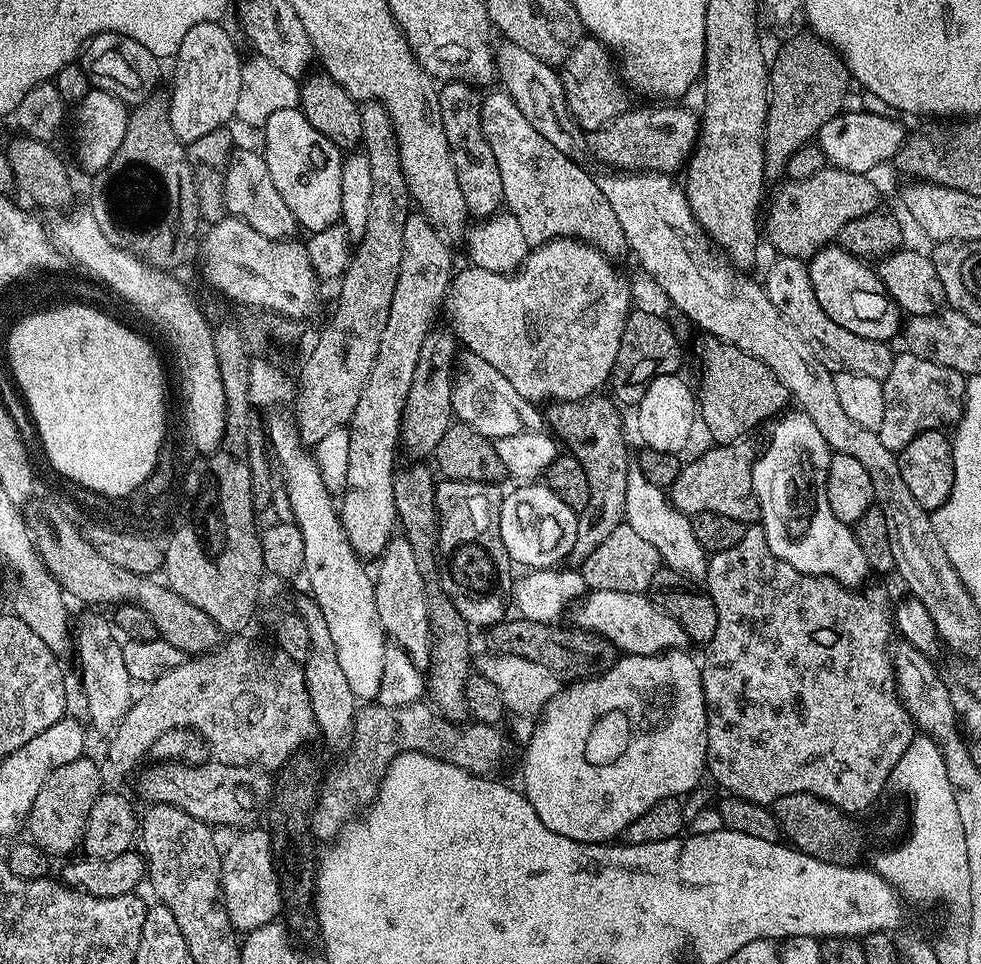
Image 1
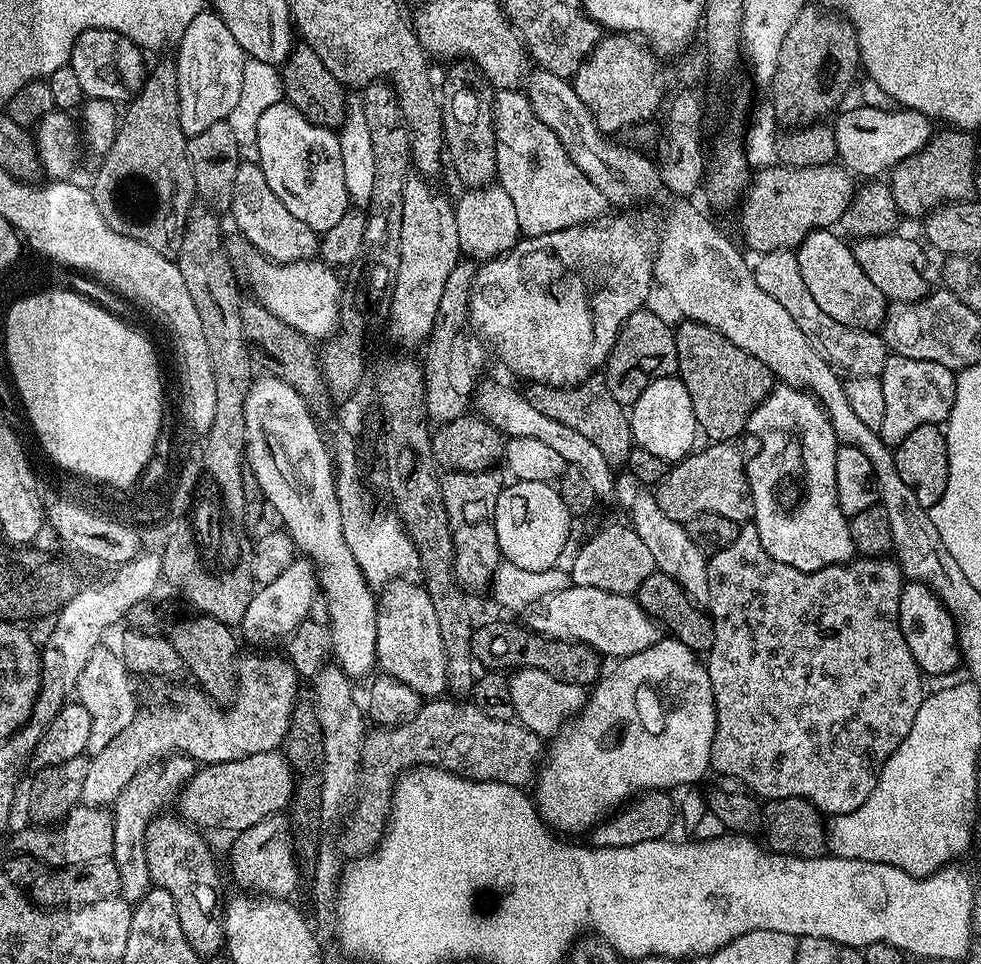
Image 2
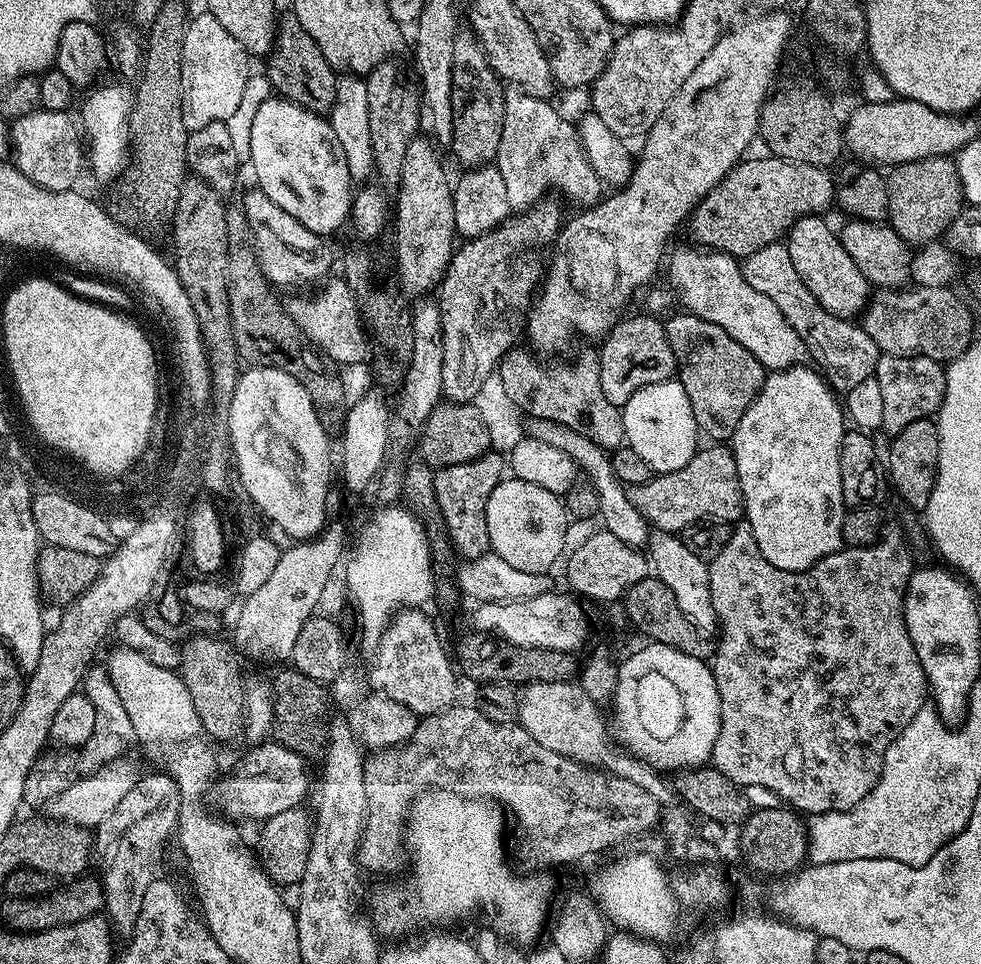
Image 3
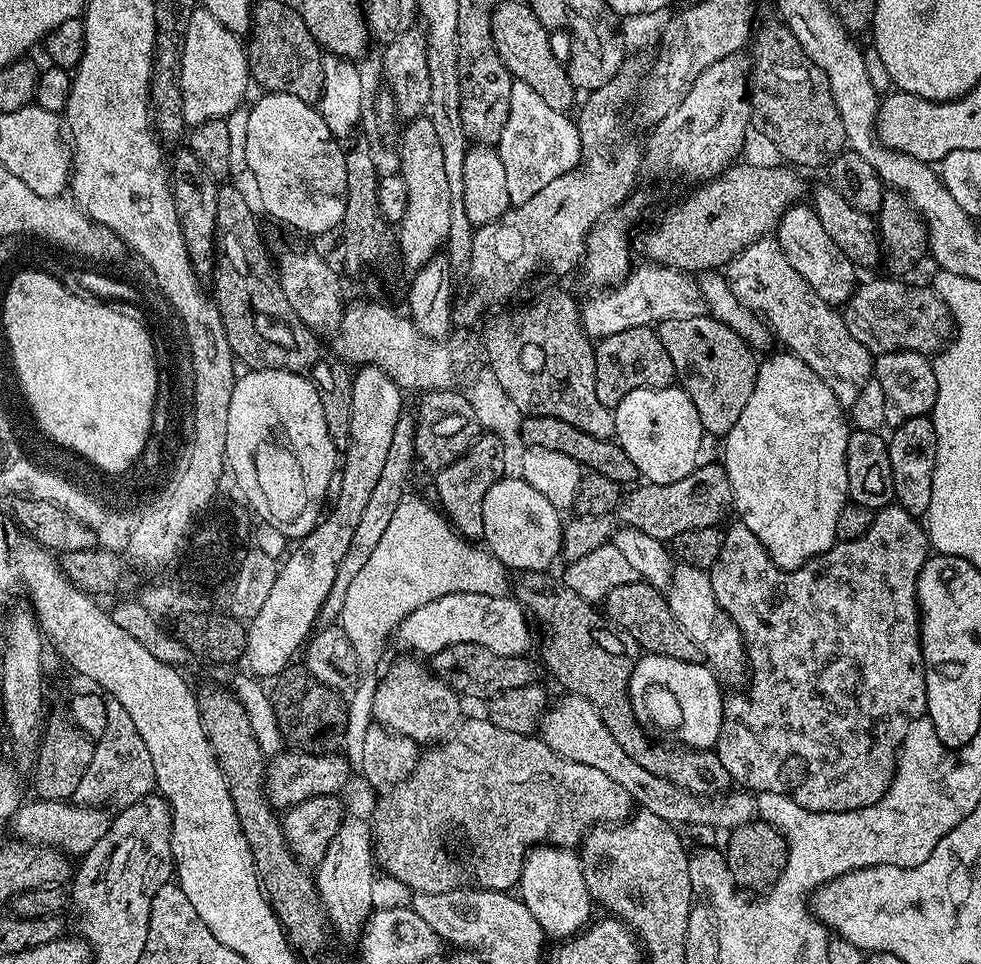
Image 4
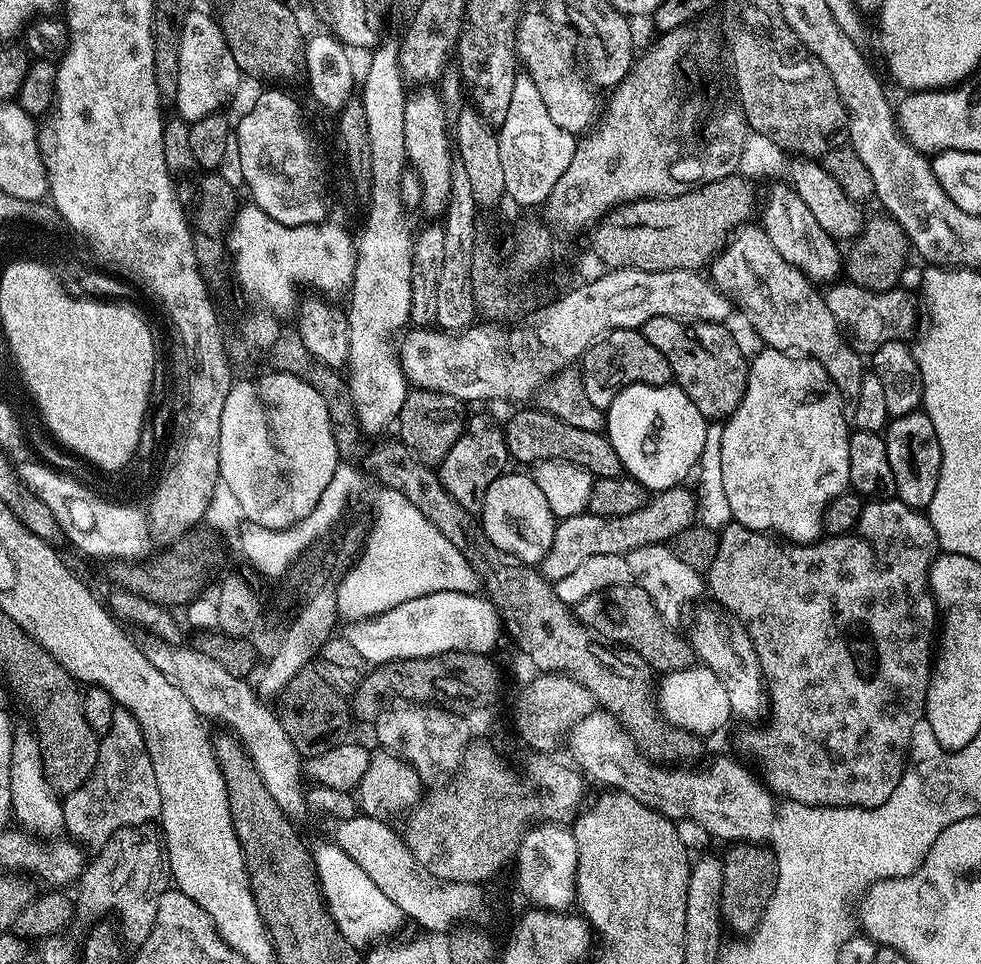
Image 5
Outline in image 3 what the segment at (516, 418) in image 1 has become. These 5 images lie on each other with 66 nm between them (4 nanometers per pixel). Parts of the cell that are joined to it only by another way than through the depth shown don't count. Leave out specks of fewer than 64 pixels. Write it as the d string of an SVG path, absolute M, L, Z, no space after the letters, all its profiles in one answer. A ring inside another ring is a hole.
M529 419L526 424L526 432L529 437L538 442L546 442L550 446L558 446L562 454L570 454L570 458L576 463L577 469L586 475L587 483L594 486L600 498L599 519L604 519L603 527L614 538L622 538L632 548L643 549L648 543L650 535L650 525L645 520L644 515L630 502L628 488L620 483L620 479L614 474L612 461L609 453L605 449L598 447L590 438L562 426L558 422L549 420Z

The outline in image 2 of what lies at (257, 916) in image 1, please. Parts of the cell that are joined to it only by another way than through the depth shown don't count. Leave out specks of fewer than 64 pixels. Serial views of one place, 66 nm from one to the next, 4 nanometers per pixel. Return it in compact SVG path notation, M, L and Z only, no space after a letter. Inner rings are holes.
M277 814L242 830L232 844L232 872L241 889L273 900L288 900L300 884L302 869L289 817Z

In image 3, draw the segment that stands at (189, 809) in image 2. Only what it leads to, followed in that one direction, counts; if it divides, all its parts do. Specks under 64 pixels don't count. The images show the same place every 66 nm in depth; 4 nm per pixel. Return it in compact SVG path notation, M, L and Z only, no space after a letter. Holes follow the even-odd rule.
M260 742L244 756L244 761L224 780L223 815L233 822L257 820L263 822L282 814L282 810L299 808L308 796L312 780L308 777L309 761L294 754L279 742Z

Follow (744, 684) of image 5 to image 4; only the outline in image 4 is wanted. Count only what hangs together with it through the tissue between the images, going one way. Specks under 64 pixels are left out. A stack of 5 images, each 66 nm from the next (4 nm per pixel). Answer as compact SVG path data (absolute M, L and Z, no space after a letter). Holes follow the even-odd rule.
M677 563L672 570L672 582L667 593L670 614L690 634L690 638L705 655L704 663L716 674L721 685L745 683L748 671L748 655L744 649L744 639L730 614L718 606L718 598L714 598L714 586L710 586L708 572L689 564Z

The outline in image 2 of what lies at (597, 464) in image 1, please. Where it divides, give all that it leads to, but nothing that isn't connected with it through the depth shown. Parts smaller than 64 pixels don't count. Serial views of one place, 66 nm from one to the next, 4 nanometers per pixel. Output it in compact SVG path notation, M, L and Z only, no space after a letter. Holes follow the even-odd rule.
M603 375L589 376L580 384L572 388L555 388L549 384L529 383L526 388L526 395L530 406L546 418L554 418L554 422L562 422L562 426L571 426L578 430L578 434L586 434L602 454L606 454L609 464L613 466L627 465L628 455L634 447L632 439L632 422L625 405L619 404L610 394Z

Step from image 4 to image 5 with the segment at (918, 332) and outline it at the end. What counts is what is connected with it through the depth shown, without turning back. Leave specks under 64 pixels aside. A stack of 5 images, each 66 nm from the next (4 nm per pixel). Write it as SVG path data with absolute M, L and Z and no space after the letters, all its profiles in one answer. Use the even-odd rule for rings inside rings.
M836 282L823 293L823 297L830 314L834 314L841 329L857 345L865 344L868 350L875 350L886 342L895 340L908 342L917 335L916 300L902 289L903 287L897 286L885 292L875 292L851 282Z

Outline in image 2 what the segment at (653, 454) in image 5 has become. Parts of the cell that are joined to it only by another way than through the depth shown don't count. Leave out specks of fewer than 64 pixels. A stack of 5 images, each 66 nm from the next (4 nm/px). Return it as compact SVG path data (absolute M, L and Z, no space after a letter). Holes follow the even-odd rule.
M676 376L650 382L650 386L646 386L646 390L642 390L640 397L630 405L630 419L633 441L665 462L679 462L685 456L691 456L697 447L698 425L694 406L690 406L690 394L686 394L686 386Z

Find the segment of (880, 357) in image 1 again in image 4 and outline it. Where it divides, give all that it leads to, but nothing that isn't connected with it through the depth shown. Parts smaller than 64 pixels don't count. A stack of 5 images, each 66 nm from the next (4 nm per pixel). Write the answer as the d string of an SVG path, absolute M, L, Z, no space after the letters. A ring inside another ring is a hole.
M765 238L746 246L746 250L728 261L722 275L733 294L772 329L788 347L785 349L817 372L826 386L834 390L834 398L838 398L841 406L851 410L862 386L873 379L873 353L846 330L843 315L833 305L822 302L810 290L806 278L790 266L786 254L782 254L780 241Z

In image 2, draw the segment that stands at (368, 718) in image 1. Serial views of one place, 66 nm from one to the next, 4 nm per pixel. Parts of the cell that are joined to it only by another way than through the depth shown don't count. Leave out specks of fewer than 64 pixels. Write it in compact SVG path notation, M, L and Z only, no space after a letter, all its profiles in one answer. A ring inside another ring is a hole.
M456 698L429 699L422 704L412 720L396 727L380 726L374 731L377 732L369 731L364 737L358 791L354 796L354 807L347 817L348 829L340 840L339 851L345 857L348 855L348 858L363 858L376 851L376 847L384 839L384 829L388 823L388 816L392 813L392 789L405 772L417 766L439 766L456 776L464 776L467 780L489 780L499 784L526 786L522 784L531 785L542 764L541 737L534 735L529 728L525 728L515 719L495 720L482 714L482 710L478 710L475 704L461 702Z

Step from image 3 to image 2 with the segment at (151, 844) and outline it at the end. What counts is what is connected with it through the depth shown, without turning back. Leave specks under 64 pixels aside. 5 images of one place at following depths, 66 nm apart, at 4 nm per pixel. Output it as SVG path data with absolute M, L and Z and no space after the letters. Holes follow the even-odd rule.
M173 754L158 760L140 770L122 790L114 803L114 827L110 856L116 861L116 871L120 874L119 895L129 902L139 902L148 893L150 877L144 849L144 835L149 826L168 808L177 803L180 789L196 775L198 764L188 755Z

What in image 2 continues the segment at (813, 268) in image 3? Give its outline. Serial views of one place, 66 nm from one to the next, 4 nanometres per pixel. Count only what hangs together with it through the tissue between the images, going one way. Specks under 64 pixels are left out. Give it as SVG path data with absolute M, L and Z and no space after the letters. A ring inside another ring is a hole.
M832 230L809 232L800 247L795 249L798 270L802 270L802 282L806 282L806 290L810 290L822 314L830 314L834 322L861 330L879 329L884 320L886 299L870 278L866 278L851 247L847 243L844 245L845 241L834 233Z

